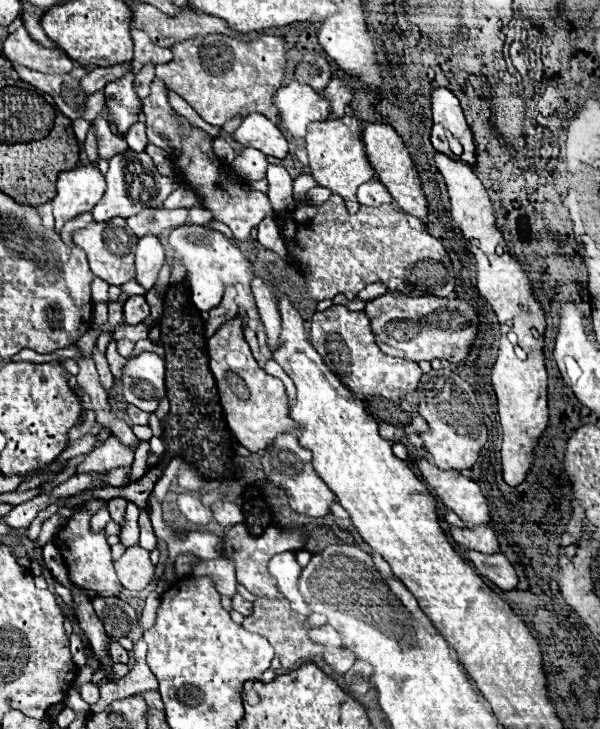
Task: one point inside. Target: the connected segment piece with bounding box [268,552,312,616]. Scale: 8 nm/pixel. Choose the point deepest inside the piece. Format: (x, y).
(283, 567)

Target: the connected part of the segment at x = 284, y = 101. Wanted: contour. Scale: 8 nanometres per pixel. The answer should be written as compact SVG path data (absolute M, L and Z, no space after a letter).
M296 80L276 92L274 104L280 110L282 128L296 138L304 138L310 122L326 120L332 112L328 98L320 98L320 94L312 90L312 86L300 84Z

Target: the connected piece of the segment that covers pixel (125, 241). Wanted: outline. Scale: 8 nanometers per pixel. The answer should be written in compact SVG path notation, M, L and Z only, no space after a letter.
M110 218L108 222L90 222L86 228L74 234L74 244L88 254L90 270L94 276L102 278L108 284L122 286L128 280L134 280L134 250L138 236L128 228L124 218Z

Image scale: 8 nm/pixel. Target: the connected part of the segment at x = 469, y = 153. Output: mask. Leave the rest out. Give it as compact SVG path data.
M434 88L432 114L434 114L434 126L432 126L434 148L438 152L454 158L452 150L448 148L448 138L454 136L464 146L464 154L460 156L460 160L470 166L476 166L476 142L474 142L472 130L470 130L464 114L462 114L458 98L446 88Z

